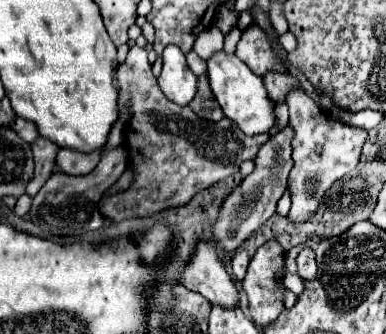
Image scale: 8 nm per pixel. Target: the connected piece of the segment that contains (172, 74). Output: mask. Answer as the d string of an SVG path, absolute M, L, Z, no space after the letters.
M167 47L163 51L163 71L159 75L159 87L165 97L177 105L189 105L197 93L197 77L187 67L183 51L179 47Z

